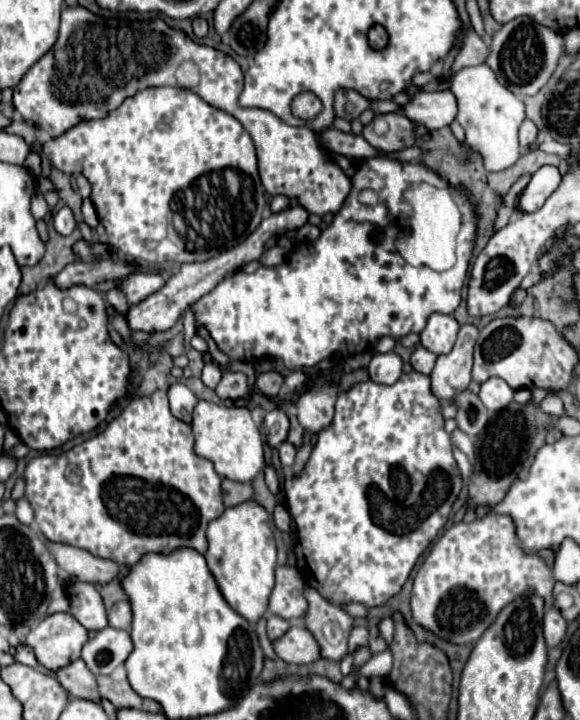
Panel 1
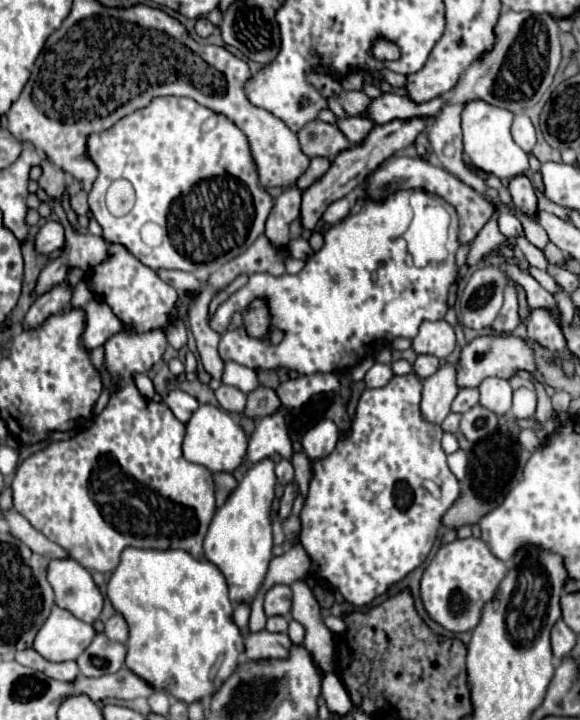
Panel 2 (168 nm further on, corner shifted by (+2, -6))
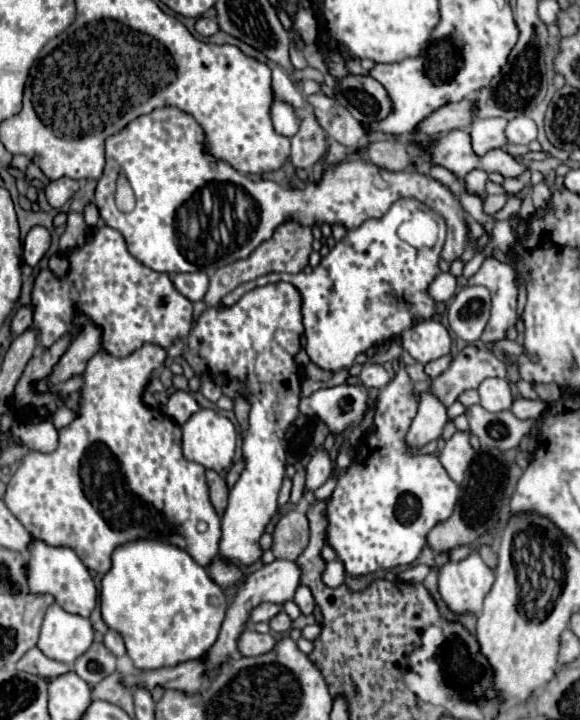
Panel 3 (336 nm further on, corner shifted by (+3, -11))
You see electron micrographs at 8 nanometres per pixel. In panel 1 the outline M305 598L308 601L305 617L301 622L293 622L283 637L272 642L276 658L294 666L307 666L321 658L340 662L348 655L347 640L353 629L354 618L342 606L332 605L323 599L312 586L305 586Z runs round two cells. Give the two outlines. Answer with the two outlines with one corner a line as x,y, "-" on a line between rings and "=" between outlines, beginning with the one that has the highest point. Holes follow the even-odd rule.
305,586
308,611
302,617
304,624
321,649
321,658
341,661
348,655
348,638
354,618
342,606
332,605
323,599
312,586
=
293,622
287,633
272,645
276,658
294,666
307,666
321,659
319,643
301,622

